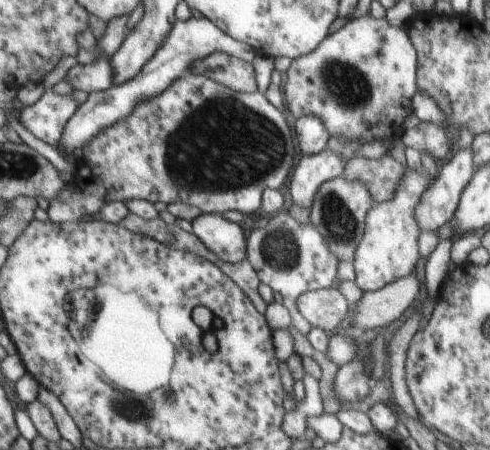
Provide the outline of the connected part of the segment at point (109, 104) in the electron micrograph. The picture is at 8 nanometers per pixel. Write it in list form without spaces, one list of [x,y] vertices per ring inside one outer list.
[[[191,16],[186,21],[177,19],[162,46],[133,79],[118,86],[88,94],[87,101],[77,108],[65,124],[62,138],[58,142],[59,153],[73,154],[73,149],[82,148],[88,144],[103,128],[115,125],[116,121],[129,115],[139,102],[163,93],[173,81],[188,72],[193,62],[215,52],[227,53],[247,63],[252,63],[257,54],[257,51],[249,44],[229,37],[207,18]]]

